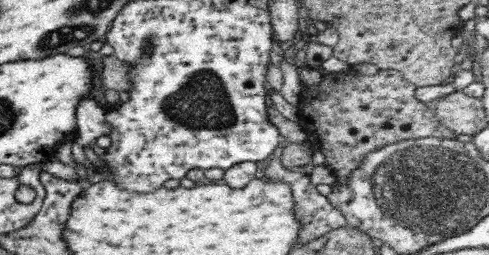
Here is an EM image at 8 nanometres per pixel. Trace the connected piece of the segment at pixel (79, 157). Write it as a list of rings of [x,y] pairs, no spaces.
[[[84,97],[76,106],[75,117],[79,138],[73,143],[71,151],[71,161],[76,165],[89,163],[85,159],[83,149],[89,147],[91,141],[96,141],[101,135],[109,133],[109,124],[103,120],[105,113],[92,97]]]

